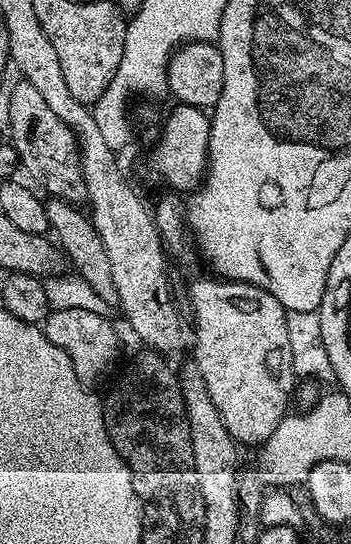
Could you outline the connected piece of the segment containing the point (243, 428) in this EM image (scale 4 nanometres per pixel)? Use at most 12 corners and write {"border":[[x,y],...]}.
{"border":[[195,279],[195,356],[236,444],[262,444],[297,376],[265,289]]}

